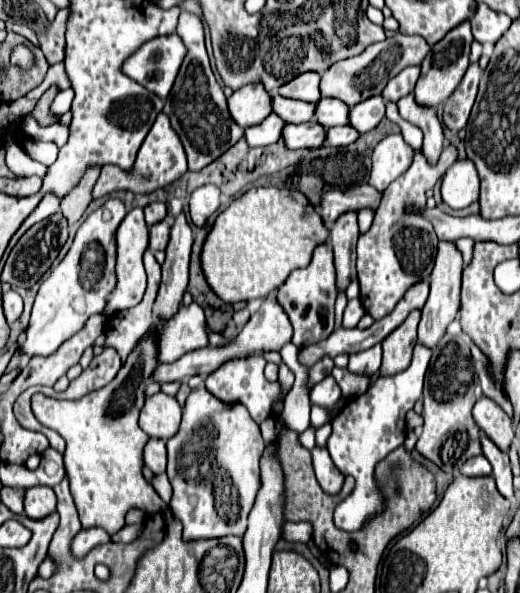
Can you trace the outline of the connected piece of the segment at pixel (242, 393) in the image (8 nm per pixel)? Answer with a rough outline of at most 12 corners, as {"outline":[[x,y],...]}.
{"outline":[[260,355],[226,361],[206,377],[210,393],[246,405],[256,423],[272,415],[278,383]]}

